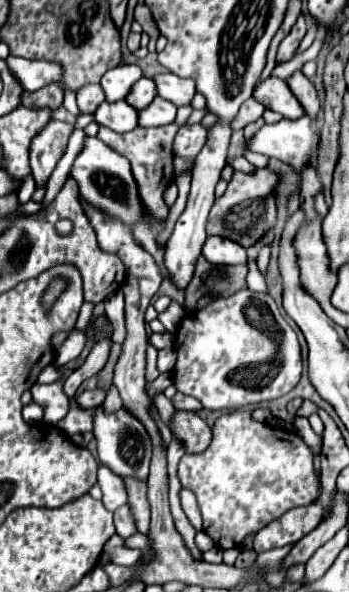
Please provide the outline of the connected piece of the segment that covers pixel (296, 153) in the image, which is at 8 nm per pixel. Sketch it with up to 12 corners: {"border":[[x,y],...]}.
{"border":[[309,118],[261,126],[245,148],[303,172],[319,134]]}

